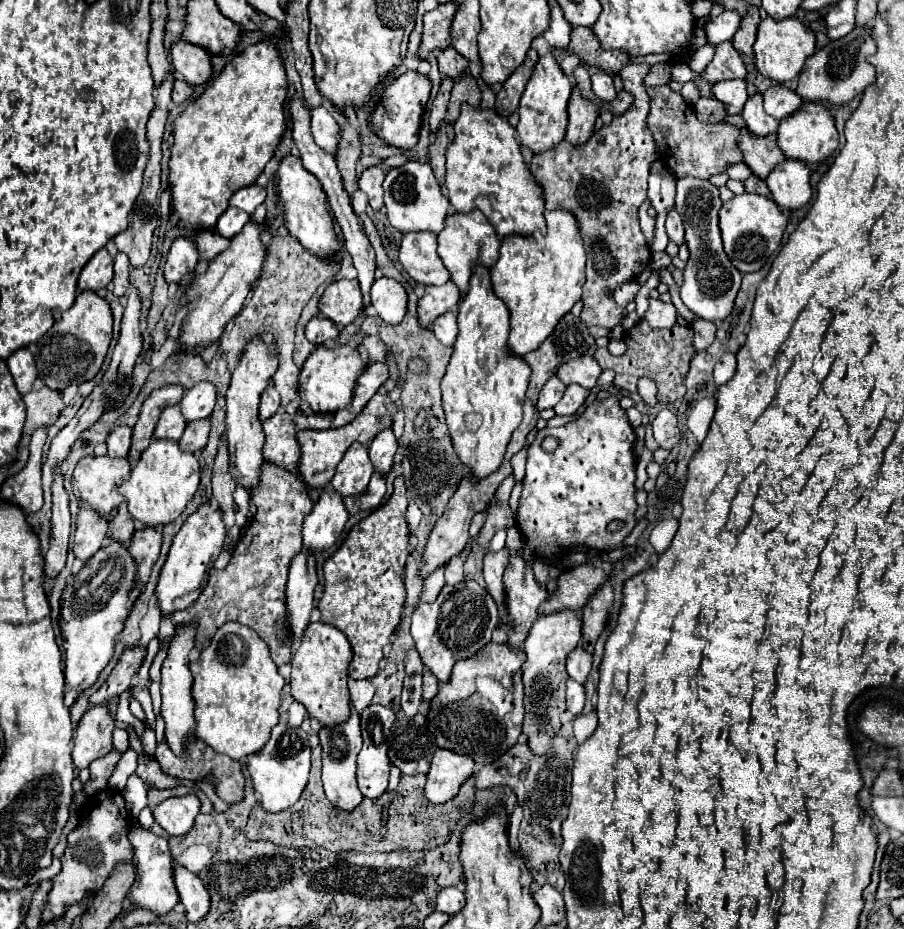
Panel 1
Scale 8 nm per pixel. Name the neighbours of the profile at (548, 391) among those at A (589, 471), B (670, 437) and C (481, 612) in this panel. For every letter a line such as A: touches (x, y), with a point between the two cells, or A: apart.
A: apart
B: apart
C: apart

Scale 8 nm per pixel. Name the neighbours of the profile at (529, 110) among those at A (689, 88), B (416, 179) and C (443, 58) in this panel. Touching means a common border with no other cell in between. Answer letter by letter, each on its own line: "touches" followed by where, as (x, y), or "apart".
A: apart
B: apart
C: apart

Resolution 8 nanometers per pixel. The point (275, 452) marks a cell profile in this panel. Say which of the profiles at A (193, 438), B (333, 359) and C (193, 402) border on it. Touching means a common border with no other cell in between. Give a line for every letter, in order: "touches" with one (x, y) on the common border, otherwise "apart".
A: apart
B: touches (314, 413)
C: apart

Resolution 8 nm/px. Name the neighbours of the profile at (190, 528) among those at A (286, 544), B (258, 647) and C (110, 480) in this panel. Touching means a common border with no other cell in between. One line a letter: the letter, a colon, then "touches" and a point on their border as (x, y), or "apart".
A: touches (199, 594)
B: apart
C: apart

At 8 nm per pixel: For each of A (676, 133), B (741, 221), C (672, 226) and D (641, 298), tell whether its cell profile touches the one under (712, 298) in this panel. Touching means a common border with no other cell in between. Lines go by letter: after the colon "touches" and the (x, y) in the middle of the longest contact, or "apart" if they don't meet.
A: touches (692, 175)
B: touches (722, 243)
C: touches (682, 222)
D: apart

